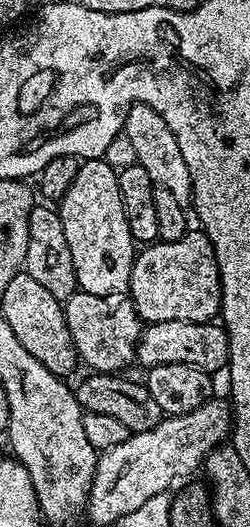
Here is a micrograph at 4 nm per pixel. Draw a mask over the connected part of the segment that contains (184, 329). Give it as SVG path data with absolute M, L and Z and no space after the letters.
M163 320L162 322L150 322L141 331L141 338L137 341L136 365L142 368L158 366L159 364L191 364L200 370L216 372L224 371L229 361L229 337L224 325L216 321L188 322L187 320Z

